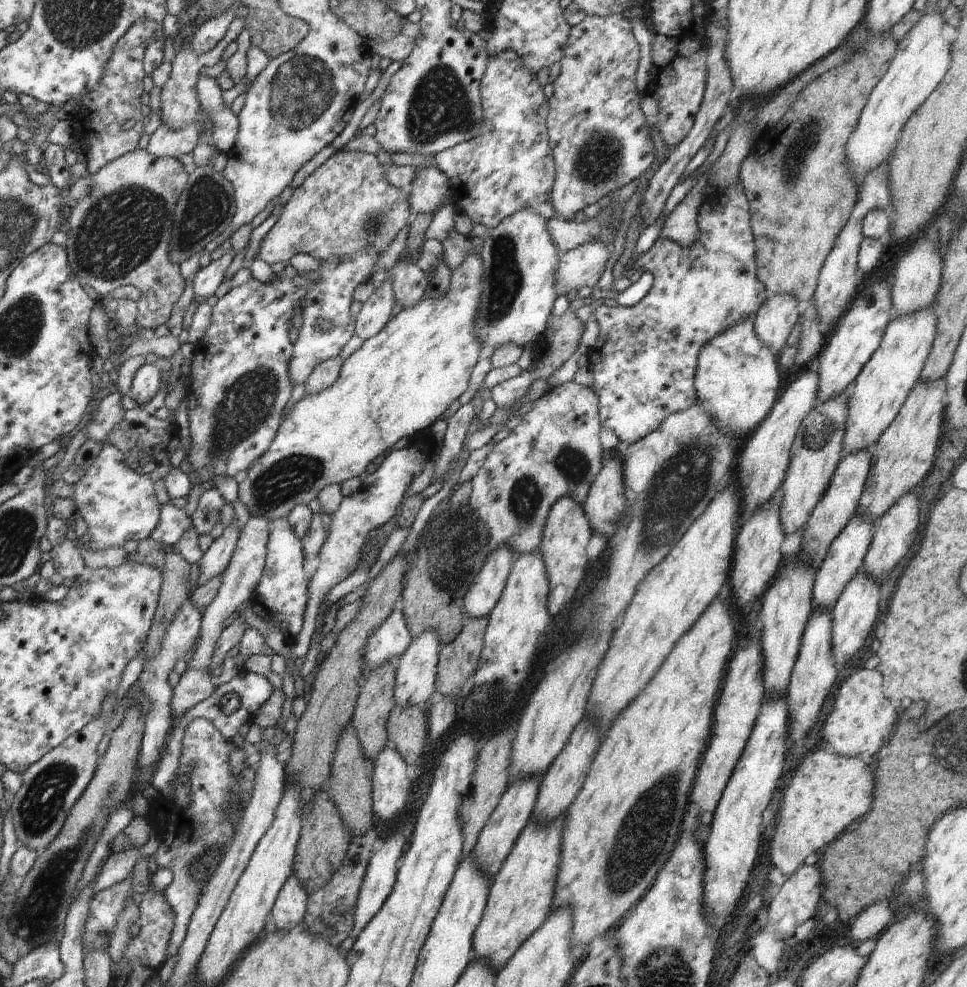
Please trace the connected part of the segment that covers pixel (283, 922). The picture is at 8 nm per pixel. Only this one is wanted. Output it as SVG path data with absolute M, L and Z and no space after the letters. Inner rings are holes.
M292 874L278 894L277 900L271 909L274 924L278 929L290 929L306 919L309 894L299 879Z

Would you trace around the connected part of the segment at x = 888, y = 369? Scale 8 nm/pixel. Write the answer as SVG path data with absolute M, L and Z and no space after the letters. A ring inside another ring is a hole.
M931 308L916 310L914 314L897 316L894 322L886 325L878 350L862 367L849 389L848 416L844 424L844 440L842 457L854 452L870 449L873 444L888 430L888 426L896 418L912 387L918 383L918 378L924 368L924 363L930 356L934 342L938 320Z

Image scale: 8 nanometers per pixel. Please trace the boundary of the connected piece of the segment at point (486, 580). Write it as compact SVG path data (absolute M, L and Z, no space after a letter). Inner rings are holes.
M502 544L484 561L481 572L464 594L462 610L469 618L484 618L498 604L514 561L512 550Z

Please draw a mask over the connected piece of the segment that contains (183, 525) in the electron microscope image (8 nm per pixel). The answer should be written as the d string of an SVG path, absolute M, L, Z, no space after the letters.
M169 501L160 507L159 521L150 532L150 538L154 542L174 546L191 528L192 521L189 515Z

